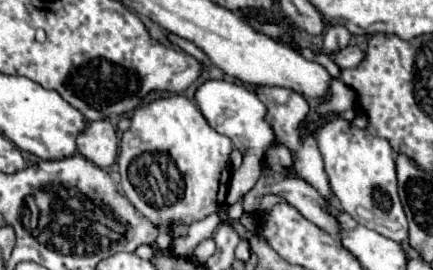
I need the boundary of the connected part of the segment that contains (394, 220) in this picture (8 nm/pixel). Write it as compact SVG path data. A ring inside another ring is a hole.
M328 118L322 126L318 126L316 140L330 188L342 210L378 234L404 242L408 238L408 222L398 198L396 164L390 144L384 138L370 136L366 130L356 128L354 132L344 118Z

